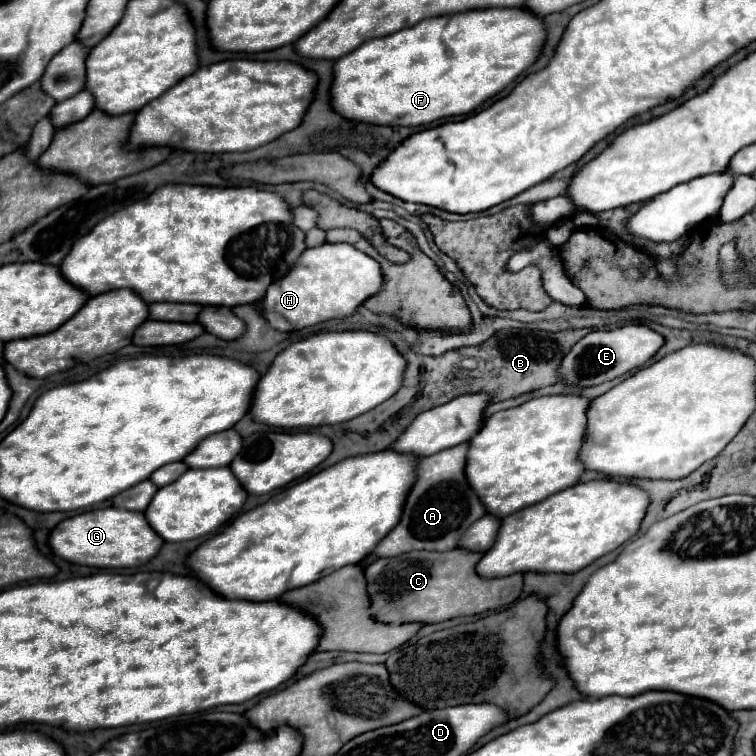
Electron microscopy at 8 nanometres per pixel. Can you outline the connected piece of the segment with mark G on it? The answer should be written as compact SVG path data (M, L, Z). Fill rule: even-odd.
M100 508L66 518L50 534L50 548L56 556L96 568L134 568L156 556L162 542L142 512L124 508Z

